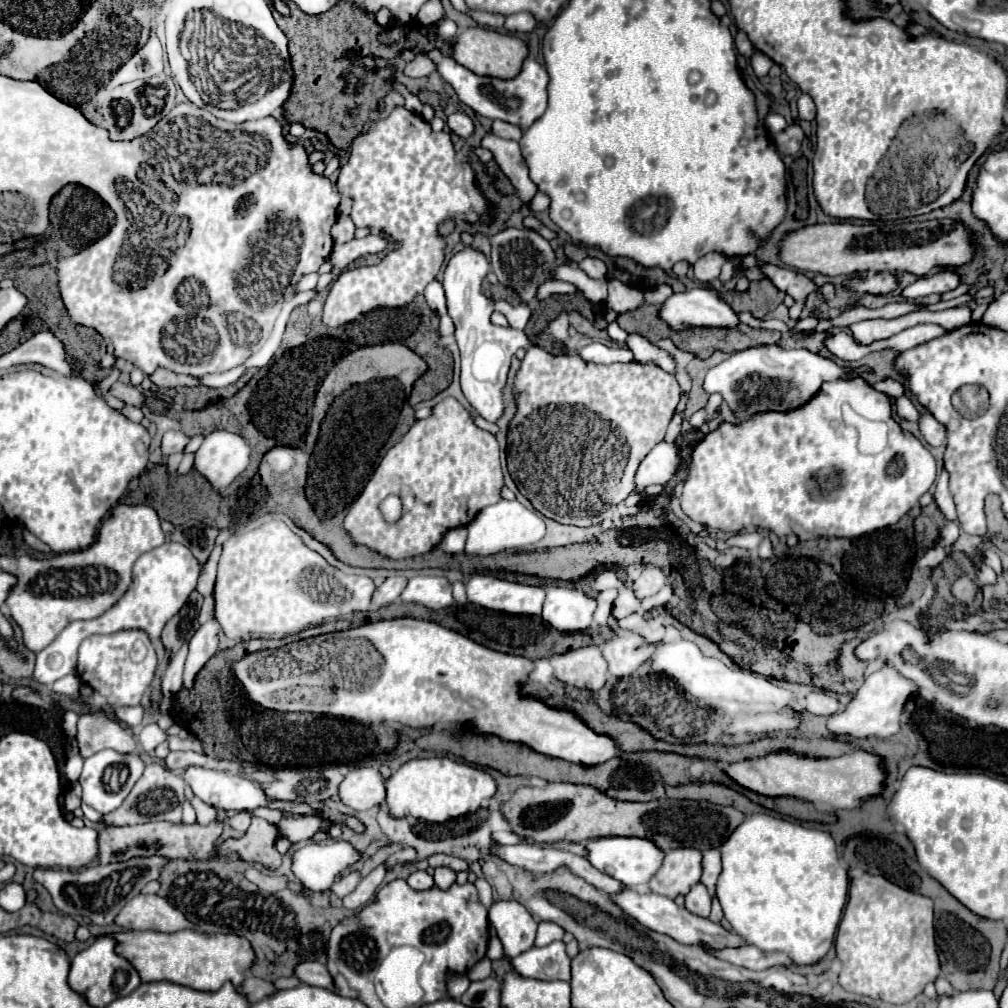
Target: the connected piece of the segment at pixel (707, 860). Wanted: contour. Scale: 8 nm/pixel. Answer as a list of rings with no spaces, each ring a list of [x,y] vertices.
[[[707,849],[707,851],[701,851],[703,855],[703,875],[701,875],[701,881],[707,885],[709,893],[715,895],[715,881],[721,873],[721,859],[719,859],[719,851],[717,849]]]

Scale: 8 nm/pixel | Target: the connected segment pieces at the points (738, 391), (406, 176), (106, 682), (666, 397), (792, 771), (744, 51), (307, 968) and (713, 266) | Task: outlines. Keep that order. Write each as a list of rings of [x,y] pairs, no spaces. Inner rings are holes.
[[[763,345],[737,351],[729,357],[727,365],[713,367],[704,379],[703,388],[707,393],[719,391],[741,421],[763,409],[793,409],[795,405],[803,405],[803,401],[811,399],[819,391],[823,381],[843,379],[845,373],[849,373],[849,369],[841,369],[831,359],[807,349]]]
[[[405,107],[393,109],[391,115],[389,115],[387,119],[381,119],[381,121],[373,123],[373,127],[371,127],[365,135],[359,135],[359,137],[353,141],[353,153],[351,153],[349,161],[343,165],[343,169],[340,169],[336,185],[337,190],[341,191],[343,195],[351,195],[351,197],[353,197],[351,219],[355,221],[357,227],[365,227],[365,225],[369,225],[369,227],[373,229],[373,233],[381,233],[381,231],[383,231],[383,233],[387,233],[387,235],[395,235],[395,239],[399,239],[401,247],[399,247],[397,251],[391,251],[391,253],[389,253],[381,263],[377,263],[377,265],[369,265],[369,267],[353,267],[353,269],[345,269],[345,271],[341,271],[341,275],[331,283],[331,291],[329,291],[329,297],[327,297],[327,301],[325,301],[323,323],[325,323],[327,327],[345,327],[345,325],[351,325],[351,323],[357,321],[361,315],[365,315],[367,311],[373,311],[373,309],[377,309],[377,307],[403,307],[403,305],[411,303],[413,297],[415,297],[417,293],[423,293],[425,285],[427,285],[429,281],[435,279],[435,275],[437,275],[437,271],[439,271],[439,267],[441,267],[441,261],[443,261],[443,241],[441,241],[441,237],[439,237],[439,233],[437,233],[439,223],[445,221],[445,219],[455,217],[457,213],[461,213],[463,219],[467,219],[467,221],[477,221],[477,219],[481,217],[481,213],[485,211],[485,201],[483,201],[483,197],[479,195],[479,191],[477,191],[477,187],[475,187],[473,171],[469,169],[467,163],[455,163],[455,149],[453,149],[453,143],[451,143],[451,139],[449,139],[449,133],[445,133],[445,131],[441,131],[441,133],[433,133],[431,127],[429,127],[429,125],[427,125],[419,115],[409,113]]]
[[[123,631],[113,635],[91,635],[79,647],[77,671],[83,683],[99,691],[111,707],[133,707],[141,703],[143,693],[153,681],[157,665],[155,649],[143,631]]]
[[[533,345],[529,347],[527,355],[521,361],[521,369],[517,373],[517,399],[519,399],[519,413],[517,417],[511,421],[509,425],[509,445],[507,445],[507,469],[517,485],[517,489],[531,501],[531,505],[545,517],[555,519],[559,523],[565,525],[577,525],[577,527],[595,527],[603,521],[611,523],[613,515],[611,515],[611,507],[617,503],[623,503],[633,491],[635,491],[635,473],[639,463],[645,459],[645,455],[663,441],[665,437],[665,429],[675,413],[675,405],[679,403],[679,393],[681,387],[677,383],[677,379],[669,373],[665,373],[663,369],[655,369],[655,365],[639,365],[637,361],[631,363],[611,363],[611,365],[597,365],[597,363],[587,363],[583,361],[579,355],[569,355],[569,353],[561,353],[561,355],[553,355],[547,353],[545,349]]]
[[[775,751],[759,759],[743,759],[717,765],[741,787],[765,797],[797,797],[811,803],[829,805],[831,809],[857,809],[869,799],[881,797],[887,781],[885,757],[873,751],[851,751],[841,757],[823,759],[799,755],[793,751]]]
[[[737,29],[737,33],[735,33],[735,45],[743,57],[753,57],[757,53],[755,45],[749,41],[749,37],[745,33],[741,33],[741,29]]]
[[[301,961],[295,965],[295,977],[301,983],[307,985],[317,985],[317,987],[325,987],[325,989],[333,989],[331,985],[331,977],[327,973],[327,967],[315,961]]]
[[[707,253],[705,257],[701,257],[701,259],[695,263],[693,269],[695,269],[699,281],[711,283],[713,279],[719,277],[723,263],[725,263],[725,257],[723,257],[721,253]],[[705,273],[707,273],[707,277],[705,277]]]

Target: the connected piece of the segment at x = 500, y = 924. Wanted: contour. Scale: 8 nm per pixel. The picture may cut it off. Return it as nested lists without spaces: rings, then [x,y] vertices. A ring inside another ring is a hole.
[[[493,901],[489,907],[489,921],[501,939],[505,953],[515,957],[533,947],[537,921],[517,901]]]

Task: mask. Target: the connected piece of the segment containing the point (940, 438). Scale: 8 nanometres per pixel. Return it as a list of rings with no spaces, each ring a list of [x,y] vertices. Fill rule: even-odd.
[[[923,413],[921,419],[919,419],[919,427],[921,427],[921,433],[925,437],[925,441],[933,447],[939,447],[939,445],[945,445],[947,441],[947,435],[945,435],[945,427],[931,415],[931,413]]]

